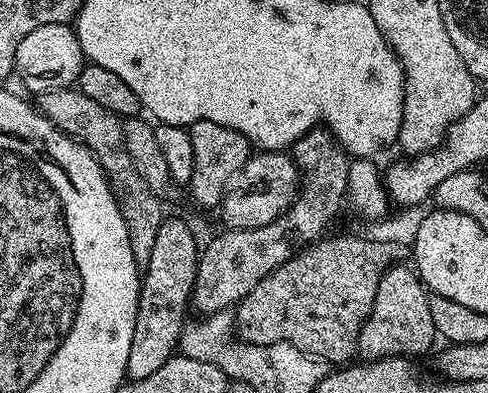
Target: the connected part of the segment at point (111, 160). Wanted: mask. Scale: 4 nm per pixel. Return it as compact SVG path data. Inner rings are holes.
M76 86L55 89L51 93L36 96L35 106L63 134L77 139L99 161L119 207L119 213L123 215L131 253L138 268L143 269L147 261L151 261L151 249L155 246L155 237L159 234L159 225L163 218L162 200L153 192L151 185L143 181L142 174L135 167L135 161L131 159L131 153L125 144L122 120L107 109L103 109L103 105L91 101L91 97L83 97L83 93L77 90Z

